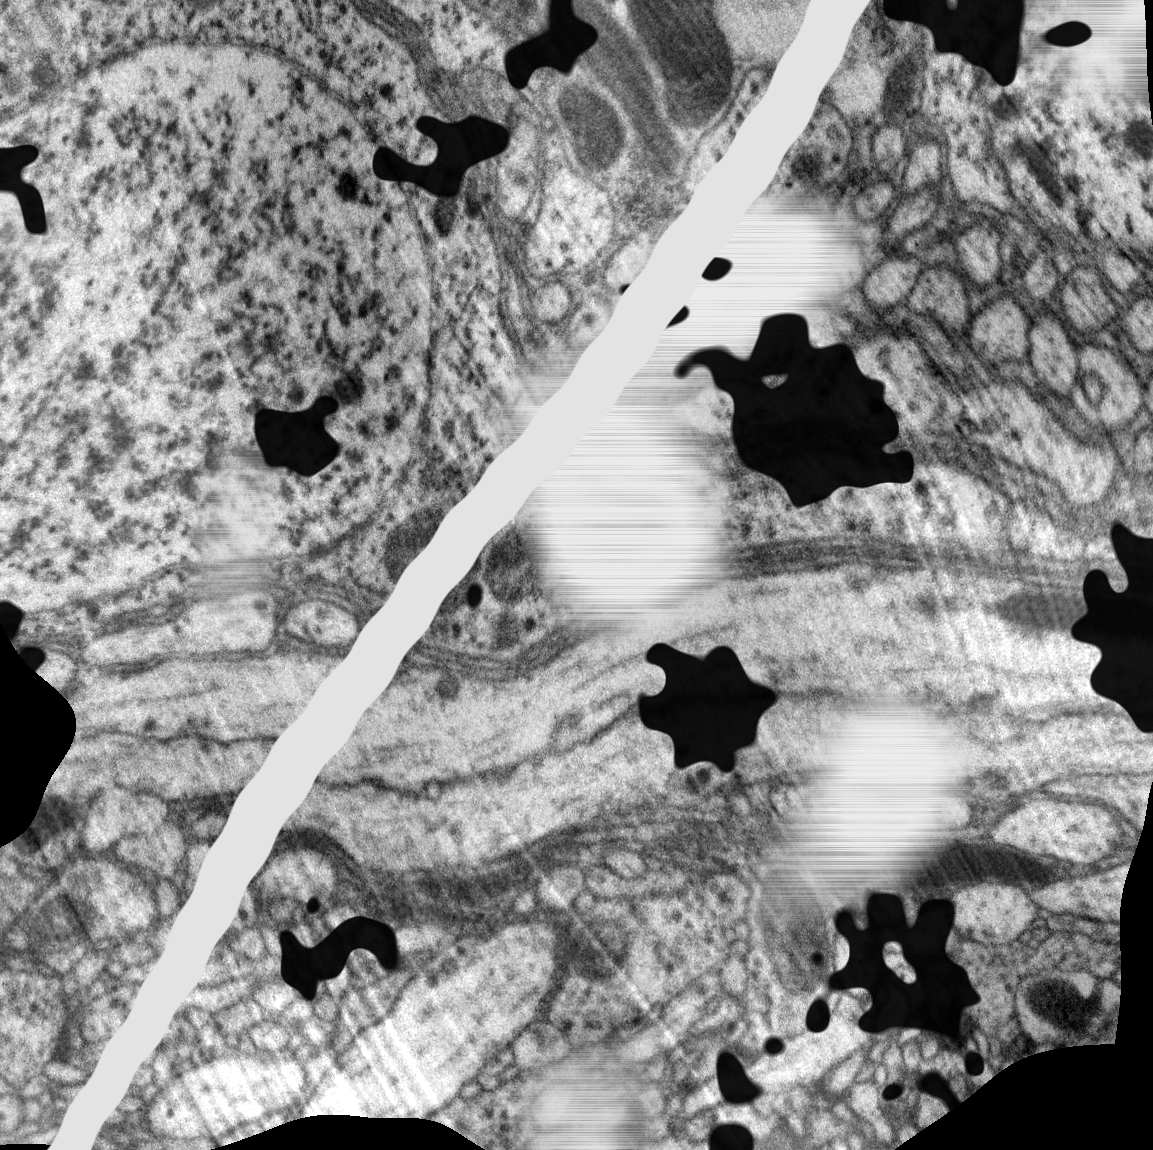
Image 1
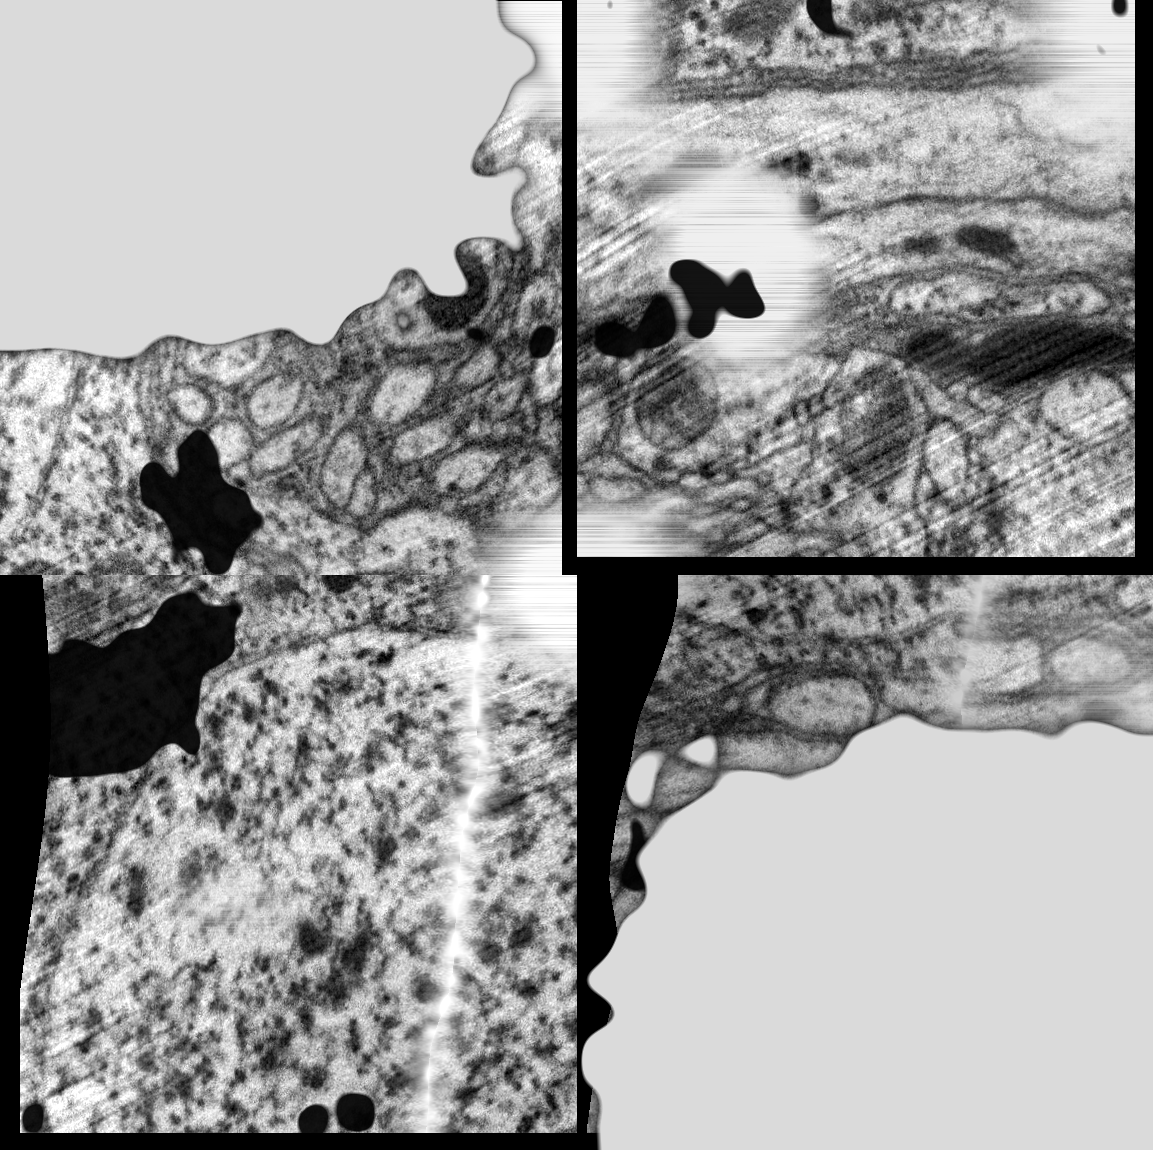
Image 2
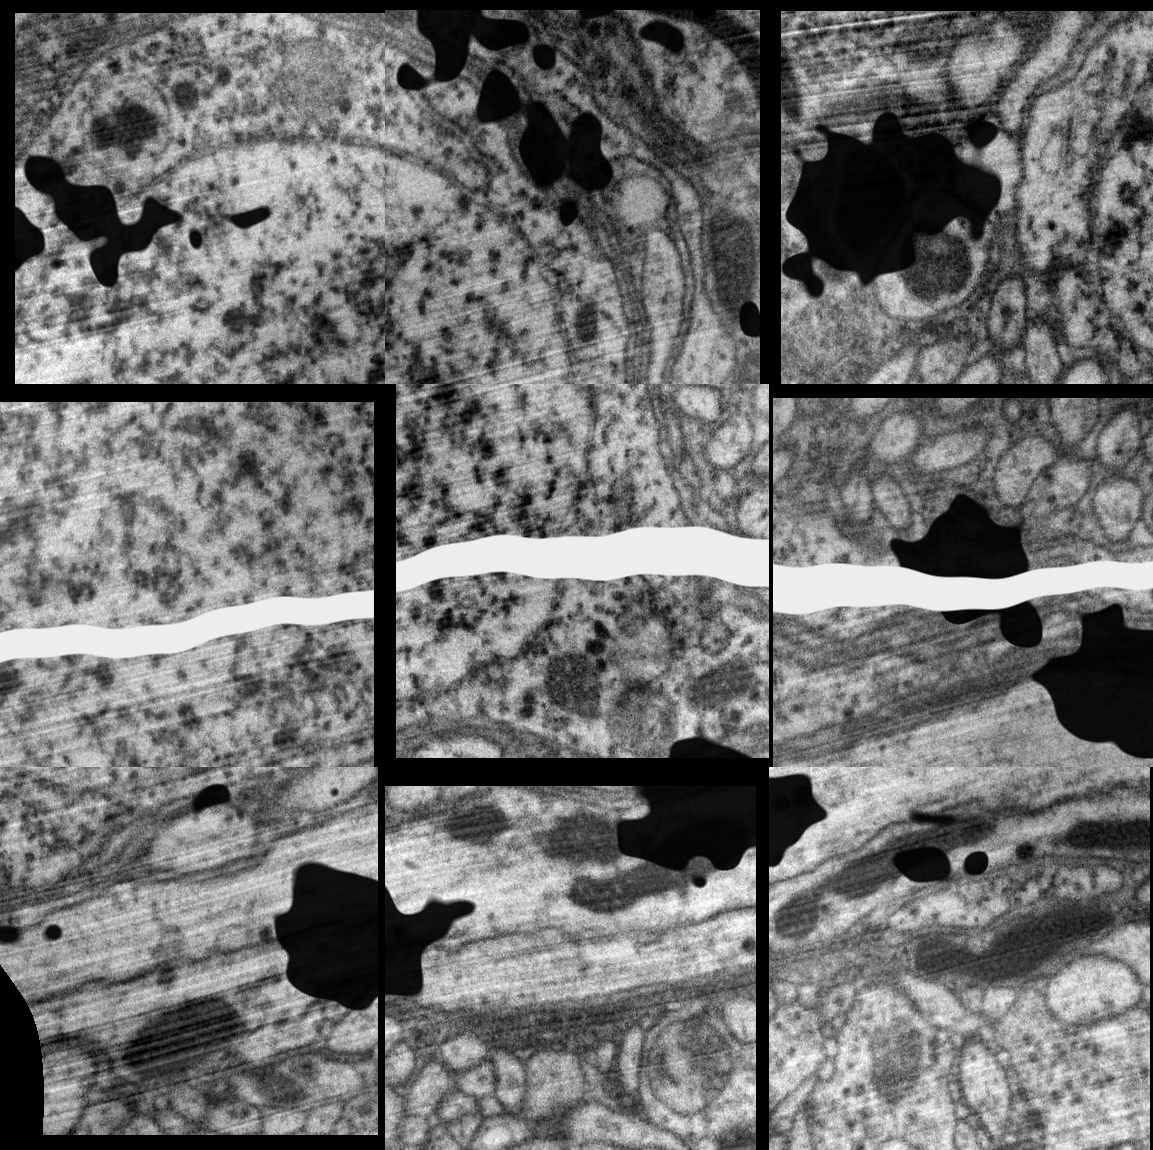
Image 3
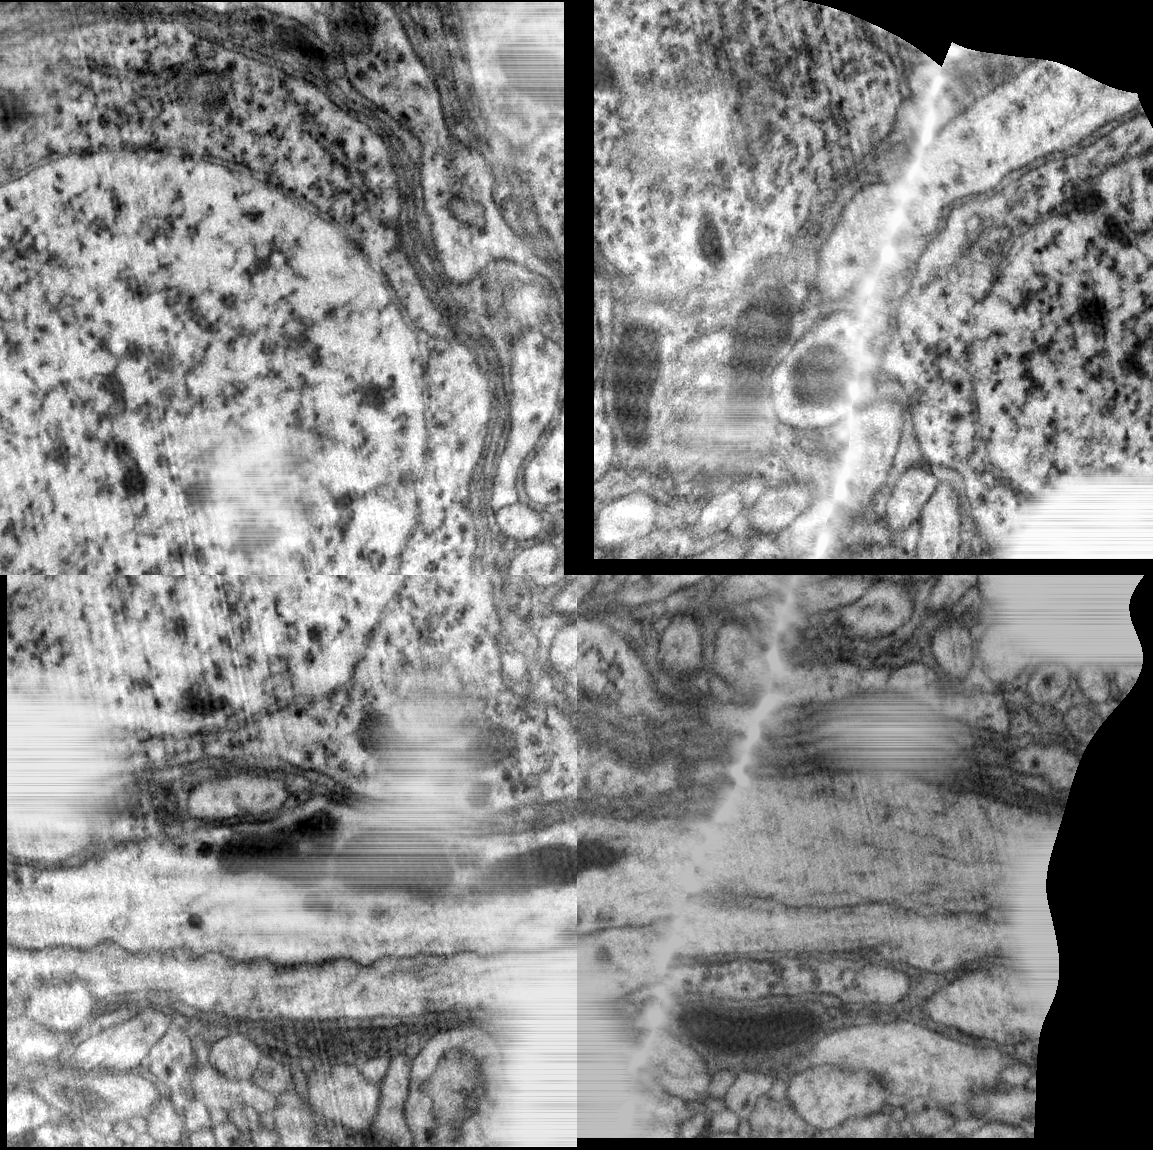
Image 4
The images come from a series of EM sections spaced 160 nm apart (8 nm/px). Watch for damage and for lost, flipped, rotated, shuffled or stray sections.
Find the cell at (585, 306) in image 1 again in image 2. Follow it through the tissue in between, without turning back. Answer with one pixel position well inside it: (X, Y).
(230, 442)

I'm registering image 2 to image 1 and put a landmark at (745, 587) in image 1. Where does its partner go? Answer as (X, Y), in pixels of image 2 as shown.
(900, 89)

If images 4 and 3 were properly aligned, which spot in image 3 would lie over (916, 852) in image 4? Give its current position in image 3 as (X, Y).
(1121, 765)

